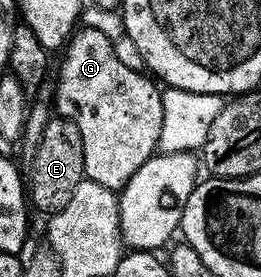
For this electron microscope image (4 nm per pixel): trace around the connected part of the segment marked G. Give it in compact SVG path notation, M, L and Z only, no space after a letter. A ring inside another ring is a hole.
M85 26L72 33L62 52L60 73L54 79L54 108L59 115L74 122L78 134L82 134L85 177L98 182L98 186L119 190L136 173L138 166L157 151L162 132L162 98L161 89L155 88L143 71L130 70L118 60L113 41L100 30Z

